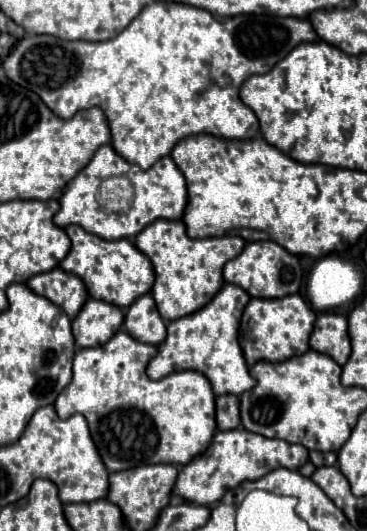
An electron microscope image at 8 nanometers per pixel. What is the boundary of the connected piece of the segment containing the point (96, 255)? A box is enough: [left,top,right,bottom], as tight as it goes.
[61,225,155,307]

